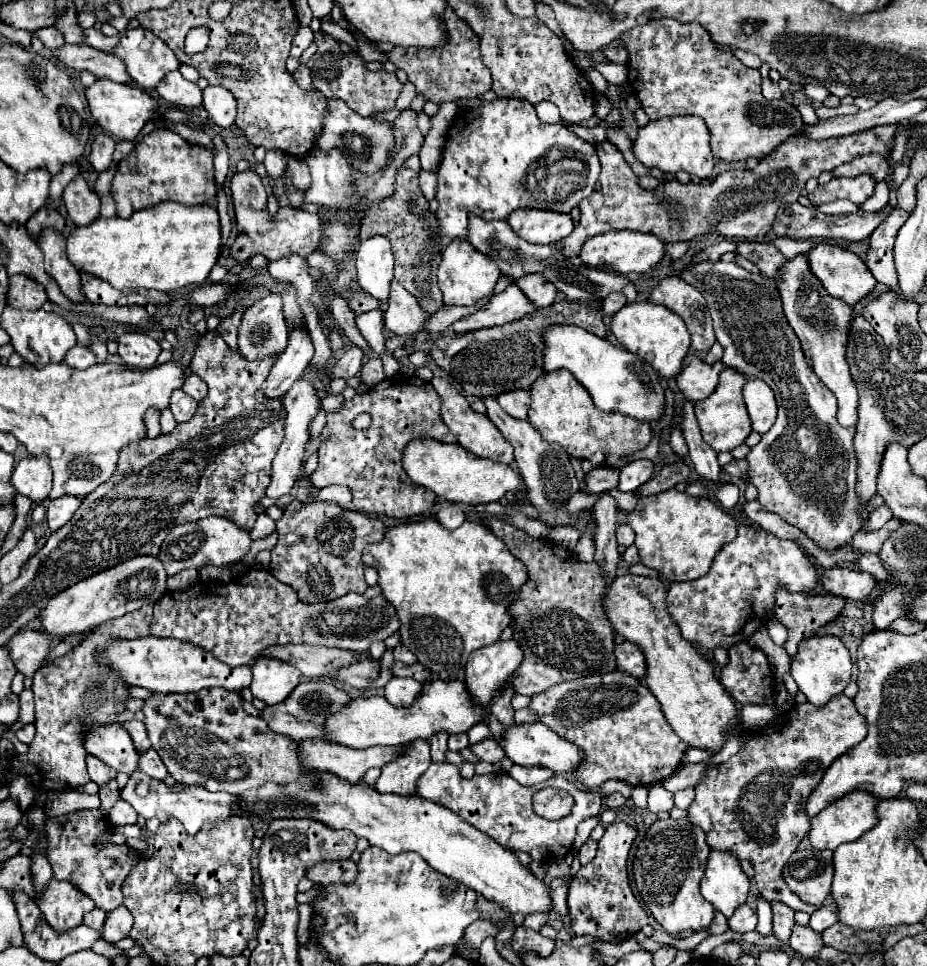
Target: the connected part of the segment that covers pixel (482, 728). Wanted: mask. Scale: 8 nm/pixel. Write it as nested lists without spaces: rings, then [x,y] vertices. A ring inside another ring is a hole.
[[[479,723],[475,727],[471,727],[471,731],[467,733],[469,735],[469,745],[475,745],[475,743],[481,743],[483,739],[487,739],[491,735],[487,723]]]

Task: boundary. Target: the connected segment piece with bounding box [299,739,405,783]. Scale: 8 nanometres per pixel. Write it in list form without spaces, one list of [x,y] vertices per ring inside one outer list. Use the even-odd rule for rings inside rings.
[[[307,739],[299,741],[301,745],[301,759],[307,767],[317,771],[329,771],[349,783],[359,783],[361,775],[371,767],[383,767],[395,761],[399,755],[405,753],[405,747],[367,747],[367,749],[353,749],[333,741],[319,741]]]

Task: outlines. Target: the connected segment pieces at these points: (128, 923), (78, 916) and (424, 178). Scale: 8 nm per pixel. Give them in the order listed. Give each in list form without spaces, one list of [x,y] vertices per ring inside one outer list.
[[[117,907],[115,911],[111,911],[107,915],[107,921],[103,925],[103,939],[107,943],[117,943],[121,939],[125,939],[129,935],[133,927],[133,919],[131,919],[131,913],[125,909],[125,907]]]
[[[51,879],[51,887],[47,887],[47,895],[43,895],[43,903],[37,905],[55,931],[69,931],[83,925],[83,915],[95,909],[91,899],[79,895],[75,887],[57,879]]]
[[[421,171],[419,173],[419,189],[431,201],[435,197],[435,191],[437,191],[437,175],[429,173],[429,171]]]

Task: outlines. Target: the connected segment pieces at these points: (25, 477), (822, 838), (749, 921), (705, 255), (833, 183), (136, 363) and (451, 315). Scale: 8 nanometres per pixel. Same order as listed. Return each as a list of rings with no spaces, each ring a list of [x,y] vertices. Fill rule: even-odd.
[[[47,455],[21,459],[11,475],[11,485],[17,493],[33,499],[35,503],[47,499],[51,491],[51,467]]]
[[[859,789],[837,799],[835,803],[831,803],[827,809],[823,809],[819,815],[815,815],[811,819],[811,831],[809,831],[811,847],[835,851],[841,843],[859,839],[865,831],[869,831],[871,827],[875,827],[879,823],[879,817],[877,817],[879,803],[881,803],[881,799],[877,795],[869,795],[867,791],[859,791]]]
[[[743,903],[739,909],[735,909],[733,917],[729,919],[729,927],[737,933],[747,933],[747,931],[755,931],[757,927],[757,915],[755,909],[751,909],[747,903]]]
[[[723,240],[717,245],[712,245],[706,248],[701,253],[696,254],[696,261],[698,262],[717,262],[721,256],[727,252],[735,252],[737,244],[728,240]]]
[[[859,175],[859,177],[853,177],[853,179],[851,177],[837,177],[837,179],[831,179],[825,185],[819,185],[809,195],[809,199],[815,205],[829,203],[829,201],[835,201],[835,199],[849,199],[855,205],[863,205],[865,199],[871,197],[873,189],[875,189],[875,181],[869,175]]]
[[[125,333],[117,339],[119,357],[131,369],[151,369],[161,353],[161,345],[145,333]]]
[[[443,305],[437,313],[431,315],[431,319],[425,324],[428,333],[445,333],[457,319],[475,313],[477,307],[455,307],[455,305]]]

